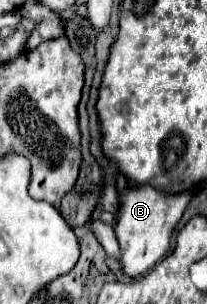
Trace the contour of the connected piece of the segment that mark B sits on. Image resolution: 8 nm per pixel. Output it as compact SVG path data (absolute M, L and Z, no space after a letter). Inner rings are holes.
M151 185L143 187L131 187L125 195L119 199L119 213L117 213L117 223L115 223L115 235L119 241L119 257L117 261L121 263L121 271L127 277L139 277L145 271L149 271L169 249L171 245L171 233L181 219L187 203L191 201L191 193L183 191L177 195L167 195Z

